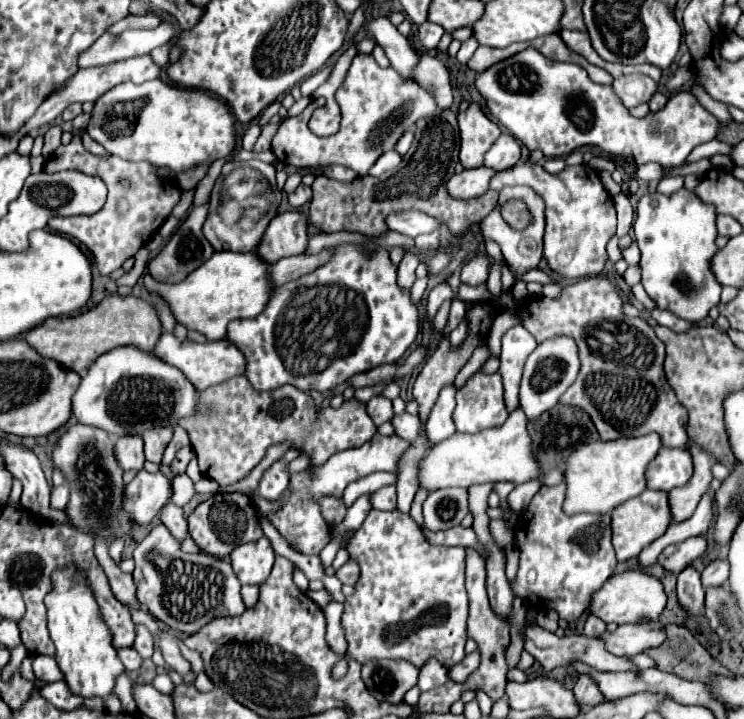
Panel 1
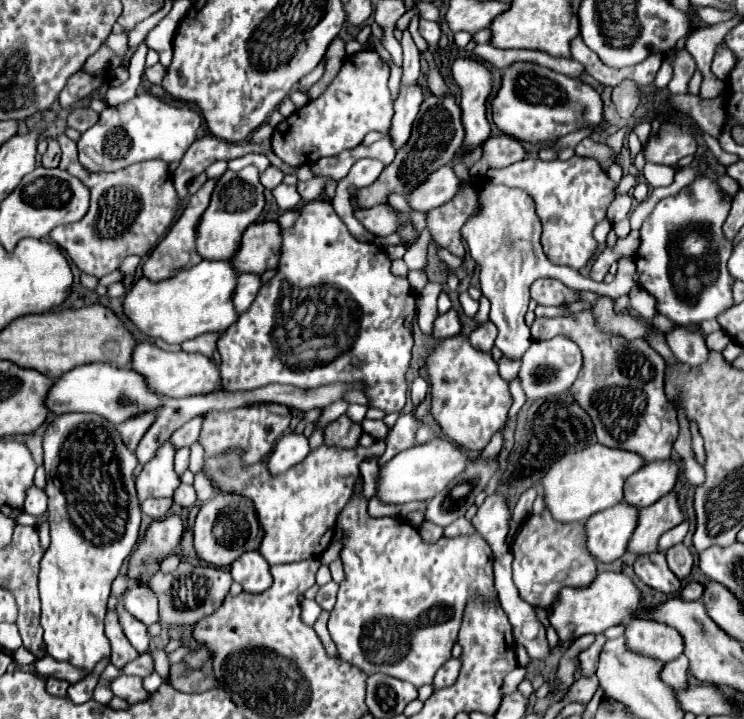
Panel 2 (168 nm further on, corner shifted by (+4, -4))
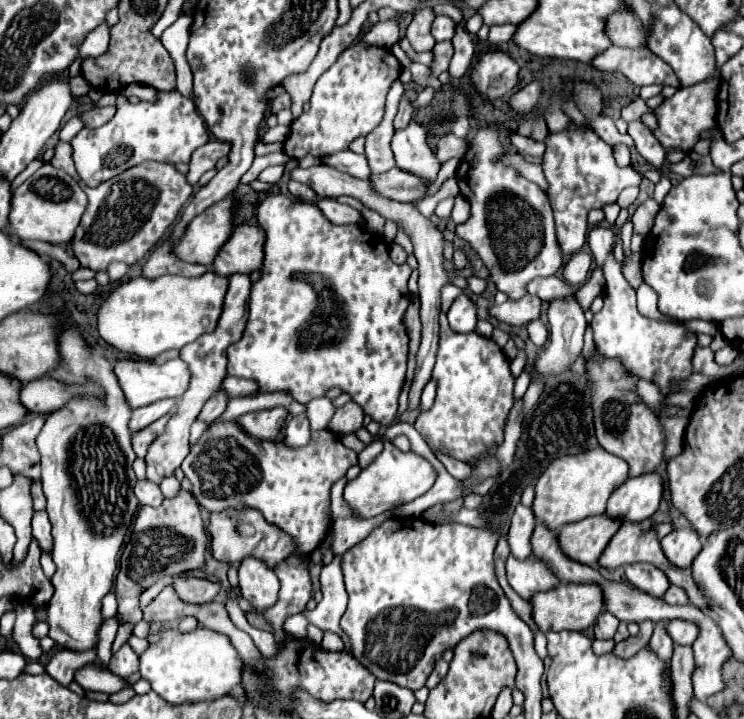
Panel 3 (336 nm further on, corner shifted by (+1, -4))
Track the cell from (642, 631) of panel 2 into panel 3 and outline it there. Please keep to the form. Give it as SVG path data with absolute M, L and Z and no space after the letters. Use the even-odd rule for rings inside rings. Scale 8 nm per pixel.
M671 620L665 630L671 636L673 644L677 644L677 646L691 646L699 634L697 626L691 622L685 622L685 620Z

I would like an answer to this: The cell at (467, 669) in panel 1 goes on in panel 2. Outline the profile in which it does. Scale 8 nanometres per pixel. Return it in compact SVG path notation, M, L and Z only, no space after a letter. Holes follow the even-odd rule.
M450 658L438 672L436 672L436 690L440 690L440 688L446 688L446 686L450 686L456 678L458 678L458 672L460 672L460 662L456 660L456 658Z

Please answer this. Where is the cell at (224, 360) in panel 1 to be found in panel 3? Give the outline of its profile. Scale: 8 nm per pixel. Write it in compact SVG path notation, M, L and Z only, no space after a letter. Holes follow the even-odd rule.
M121 358L115 362L115 376L131 408L149 406L165 398L179 398L183 396L183 392L189 388L191 382L191 370L181 358L169 360L165 364L155 364L153 360L141 360L141 358Z

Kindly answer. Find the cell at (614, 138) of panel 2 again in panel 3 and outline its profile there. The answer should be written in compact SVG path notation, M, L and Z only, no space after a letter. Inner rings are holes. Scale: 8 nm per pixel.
M571 124L565 132L547 136L547 150L541 160L543 174L549 182L547 196L555 214L555 232L559 248L565 256L571 256L581 250L587 242L587 214L593 208L603 208L607 204L615 204L617 196L627 186L639 186L641 174L637 174L631 166L619 168L613 158L613 146L595 136L589 128L577 128Z

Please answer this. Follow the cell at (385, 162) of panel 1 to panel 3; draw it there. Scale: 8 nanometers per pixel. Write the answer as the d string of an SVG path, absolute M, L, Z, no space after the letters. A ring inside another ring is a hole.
M347 150L347 152L331 154L331 156L323 158L323 162L329 164L329 166L335 166L341 172L347 172L355 178L365 178L365 180L371 178L371 168L369 168L369 162L367 162L365 154L355 154L351 150Z

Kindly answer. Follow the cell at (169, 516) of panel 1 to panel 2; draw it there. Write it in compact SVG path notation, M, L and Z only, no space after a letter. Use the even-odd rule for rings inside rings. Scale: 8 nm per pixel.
M148 498L142 502L142 512L146 512L150 518L154 520L162 520L164 516L168 516L172 506L172 500L164 500L164 498Z

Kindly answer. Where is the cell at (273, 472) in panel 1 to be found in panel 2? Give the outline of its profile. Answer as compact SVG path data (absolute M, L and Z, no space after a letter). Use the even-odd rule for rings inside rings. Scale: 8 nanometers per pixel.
M288 432L274 446L274 450L268 458L268 468L272 474L282 474L288 468L292 468L294 464L302 462L308 454L310 454L308 438L304 434Z

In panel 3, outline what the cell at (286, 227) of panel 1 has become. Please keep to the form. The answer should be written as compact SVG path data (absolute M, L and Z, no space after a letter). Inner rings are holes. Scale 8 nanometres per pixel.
M239 224L235 226L231 238L221 248L213 262L213 270L221 276L251 274L263 266L265 260L265 232L261 226Z

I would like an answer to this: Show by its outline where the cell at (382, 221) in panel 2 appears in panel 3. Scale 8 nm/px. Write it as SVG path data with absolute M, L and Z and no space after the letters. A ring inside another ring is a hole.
M319 200L317 206L333 224L359 224L363 220L363 214L359 210L339 204L337 200Z

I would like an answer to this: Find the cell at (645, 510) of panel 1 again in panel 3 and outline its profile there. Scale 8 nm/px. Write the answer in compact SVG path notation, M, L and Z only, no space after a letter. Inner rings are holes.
M609 514L589 516L585 520L565 524L559 530L559 544L567 556L583 564L597 566L599 556L619 530L621 522Z

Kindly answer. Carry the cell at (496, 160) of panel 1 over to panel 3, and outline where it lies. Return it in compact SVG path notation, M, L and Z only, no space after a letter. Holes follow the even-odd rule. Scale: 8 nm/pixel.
M511 134L509 136L511 144L517 148L517 152L529 160L539 160L545 152L545 144L543 142L535 142L533 138L521 136L521 134Z

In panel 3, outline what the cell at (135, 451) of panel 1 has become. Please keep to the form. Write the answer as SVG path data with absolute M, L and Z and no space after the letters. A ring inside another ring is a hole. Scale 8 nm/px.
M159 400L155 404L143 406L143 408L135 408L129 420L129 430L131 432L139 432L143 428L147 428L149 424L153 424L155 420L159 420L161 416L165 416L169 410L175 408L175 400Z

